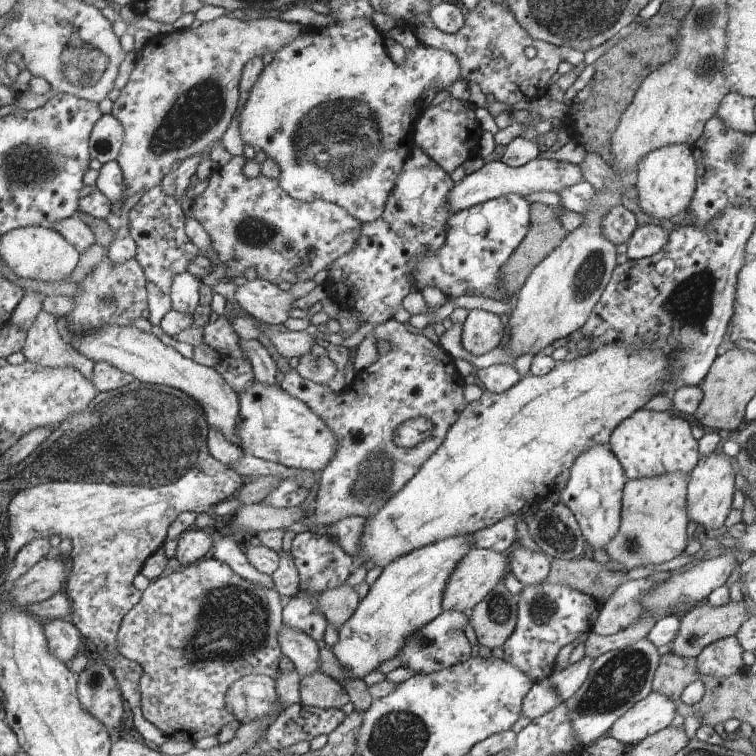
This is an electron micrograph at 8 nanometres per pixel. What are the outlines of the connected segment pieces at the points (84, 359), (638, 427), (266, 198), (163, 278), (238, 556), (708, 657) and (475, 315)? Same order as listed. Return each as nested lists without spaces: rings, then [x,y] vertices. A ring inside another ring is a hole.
[[[40,311],[28,330],[28,337],[21,351],[28,361],[51,368],[77,368],[90,381],[93,378],[94,360],[71,345],[58,327],[58,317]]]
[[[638,410],[631,418],[621,422],[613,432],[609,445],[624,466],[628,480],[641,480],[669,472],[690,475],[702,458],[700,442],[693,436],[689,422],[667,411]]]
[[[244,155],[236,156],[229,164],[219,170],[213,170],[208,178],[208,187],[195,199],[195,206],[192,206],[194,218],[207,230],[212,248],[225,265],[229,278],[242,281],[247,268],[253,268],[257,278],[277,284],[285,280],[291,283],[313,280],[329,264],[353,250],[361,234],[361,226],[363,226],[361,220],[357,220],[343,206],[327,200],[305,202],[293,198],[281,188],[280,180],[269,178],[262,172],[252,178],[245,176],[243,168],[247,161],[248,158]],[[301,262],[305,266],[303,271],[298,269]]]
[[[161,185],[148,190],[129,212],[129,231],[137,243],[137,262],[148,278],[148,320],[152,327],[160,326],[161,320],[171,312],[171,286],[177,274],[185,272],[192,260],[200,254],[197,246],[185,232],[187,216],[180,201],[165,194]]]
[[[217,533],[211,556],[227,562],[227,564],[229,564],[239,576],[243,576],[245,580],[249,580],[249,582],[253,582],[253,584],[259,584],[259,586],[263,586],[263,588],[276,589],[274,576],[257,570],[257,567],[249,562],[246,552],[243,552],[243,550],[239,548],[239,544],[233,540],[232,535]]]
[[[728,636],[706,646],[697,658],[697,666],[705,676],[727,678],[742,671],[742,653],[737,637]]]
[[[480,309],[469,310],[469,316],[463,323],[463,328],[464,349],[475,356],[487,354],[493,348],[497,348],[505,334],[505,326],[499,314]]]

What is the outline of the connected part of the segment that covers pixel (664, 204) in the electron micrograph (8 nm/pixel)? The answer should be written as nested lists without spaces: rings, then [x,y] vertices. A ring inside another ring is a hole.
[[[673,144],[659,148],[649,154],[637,172],[638,204],[651,218],[661,222],[679,216],[685,212],[695,196],[697,190],[698,164],[692,146],[687,144]]]

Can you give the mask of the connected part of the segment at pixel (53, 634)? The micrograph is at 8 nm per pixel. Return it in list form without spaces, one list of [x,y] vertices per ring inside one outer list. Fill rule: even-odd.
[[[55,618],[43,623],[43,632],[47,635],[49,650],[59,660],[70,664],[81,648],[84,637],[81,630],[69,618]]]

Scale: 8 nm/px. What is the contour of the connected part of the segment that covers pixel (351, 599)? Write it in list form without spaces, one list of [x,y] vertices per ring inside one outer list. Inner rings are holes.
[[[341,585],[327,590],[319,598],[319,608],[327,616],[329,624],[338,630],[355,614],[361,600],[355,586]]]

